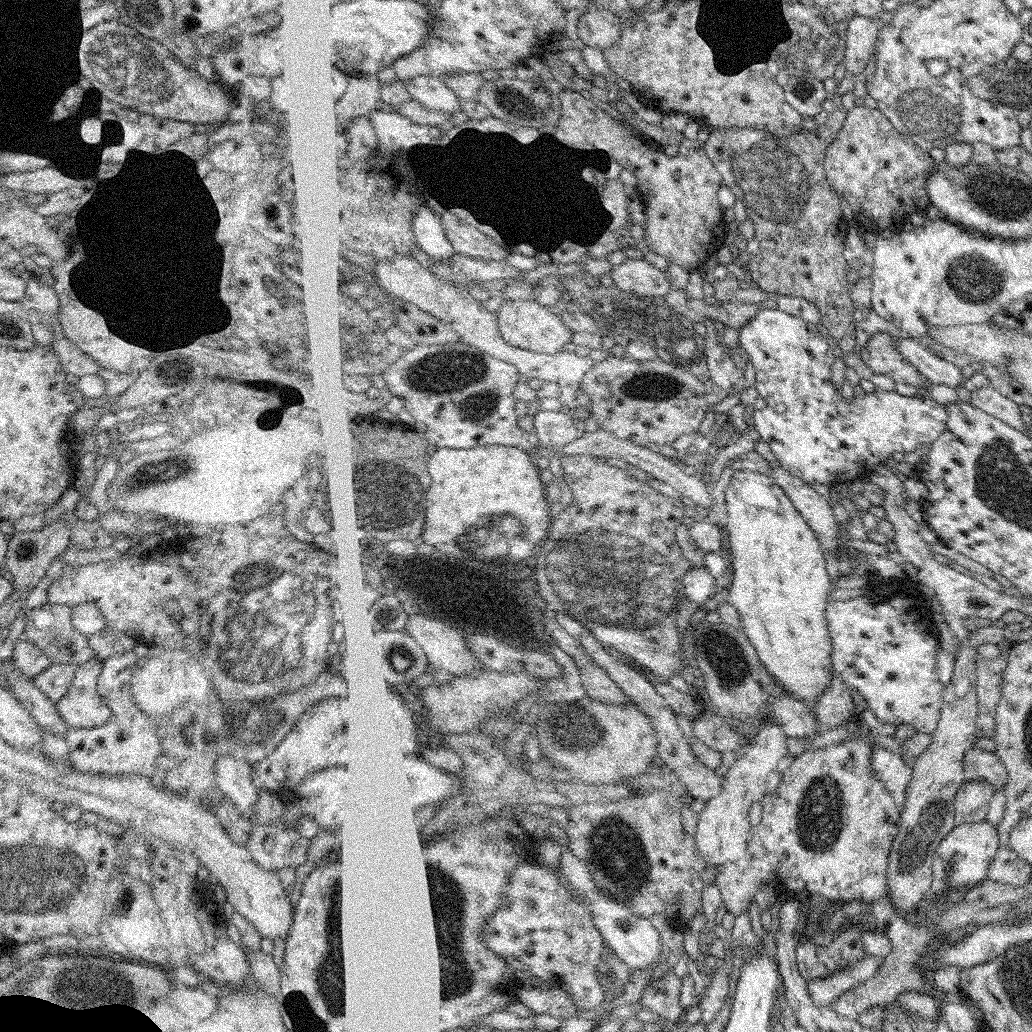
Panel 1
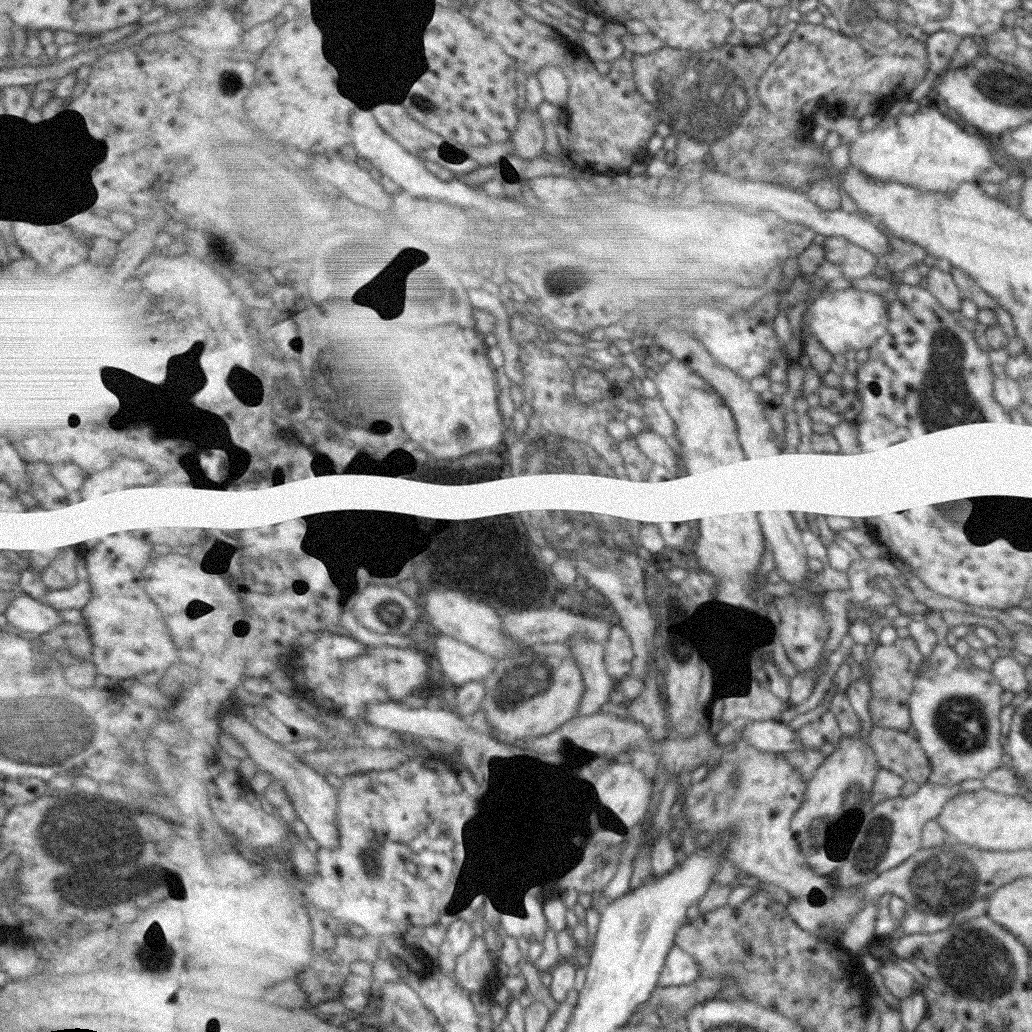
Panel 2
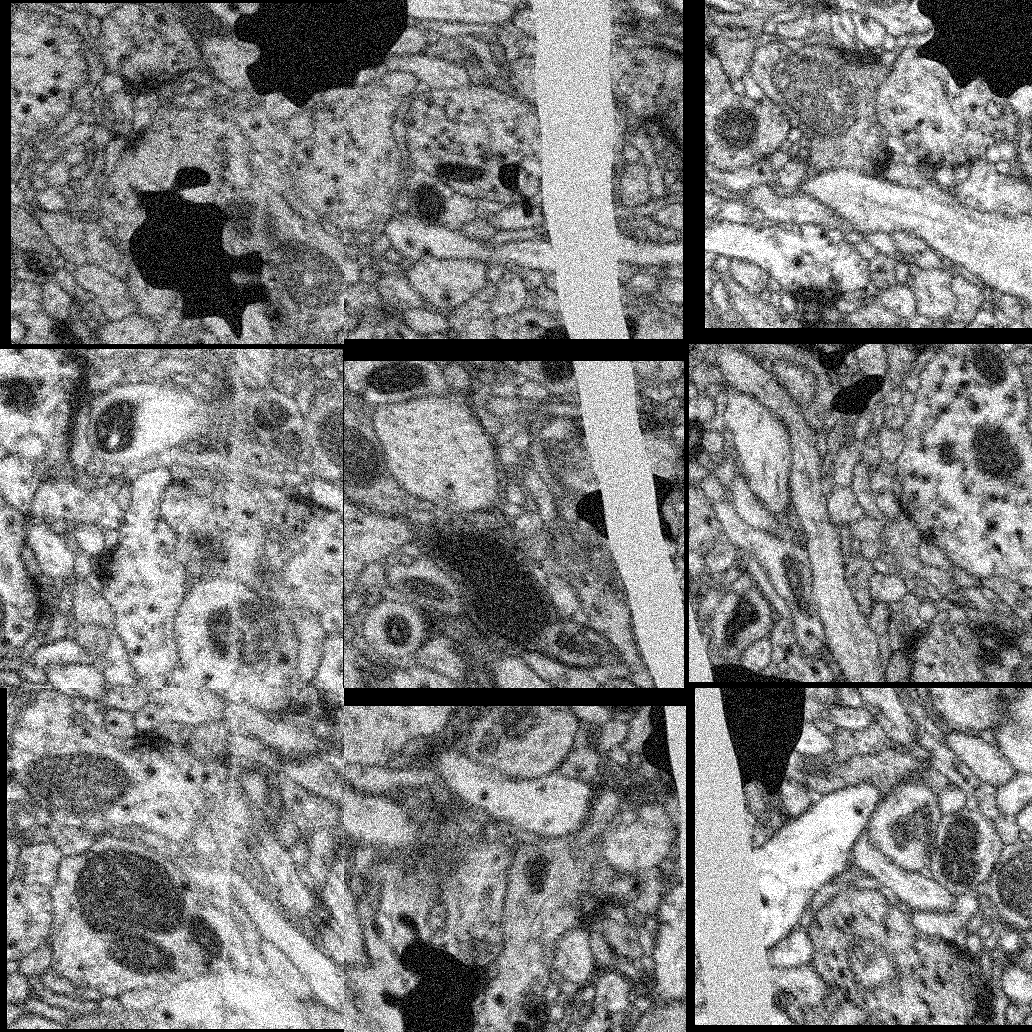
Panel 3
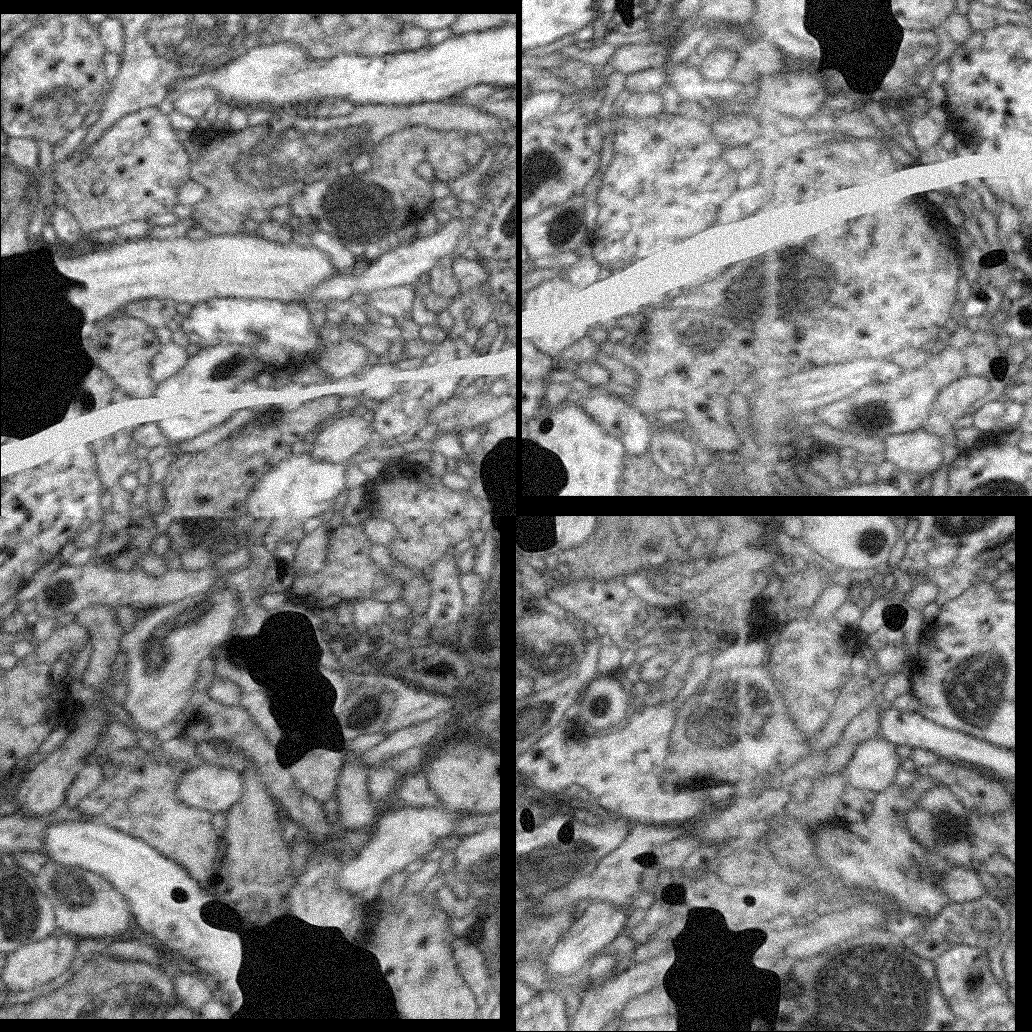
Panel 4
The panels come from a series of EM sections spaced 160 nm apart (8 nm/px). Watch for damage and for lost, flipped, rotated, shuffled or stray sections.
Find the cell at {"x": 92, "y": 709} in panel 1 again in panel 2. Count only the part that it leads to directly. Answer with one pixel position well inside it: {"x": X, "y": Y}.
{"x": 79, "y": 595}

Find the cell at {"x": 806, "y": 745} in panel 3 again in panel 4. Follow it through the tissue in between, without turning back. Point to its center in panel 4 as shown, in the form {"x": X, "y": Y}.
{"x": 208, "y": 788}

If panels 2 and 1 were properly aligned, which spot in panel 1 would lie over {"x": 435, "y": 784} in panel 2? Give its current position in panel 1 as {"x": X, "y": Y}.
{"x": 503, "y": 857}

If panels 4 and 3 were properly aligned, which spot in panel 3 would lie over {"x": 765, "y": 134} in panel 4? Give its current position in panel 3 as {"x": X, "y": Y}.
{"x": 267, "y": 115}

